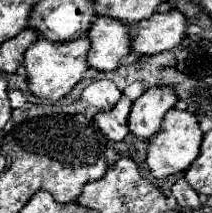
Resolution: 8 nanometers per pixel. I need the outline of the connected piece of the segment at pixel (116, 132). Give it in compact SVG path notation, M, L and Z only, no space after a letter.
M123 95L111 111L101 111L101 113L97 113L93 117L93 121L97 123L97 127L101 129L101 133L109 141L123 141L123 137L129 133L129 129L127 129L127 117L129 117L131 105L133 105L133 101Z

